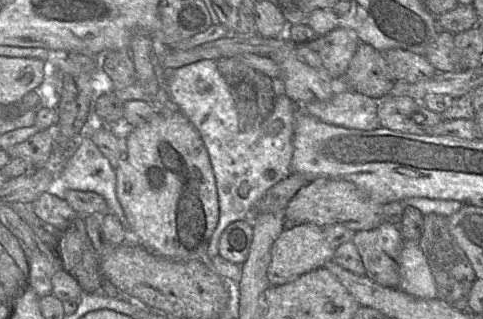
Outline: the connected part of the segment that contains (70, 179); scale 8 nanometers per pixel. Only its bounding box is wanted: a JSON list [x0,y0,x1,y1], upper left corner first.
[52,135,126,227]

